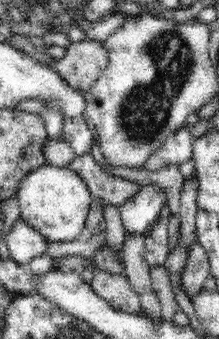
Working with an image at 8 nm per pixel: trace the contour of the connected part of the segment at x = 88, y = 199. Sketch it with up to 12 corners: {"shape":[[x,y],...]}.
{"shape":[[70,167],[19,183],[20,218],[48,242],[84,237],[94,198]]}

